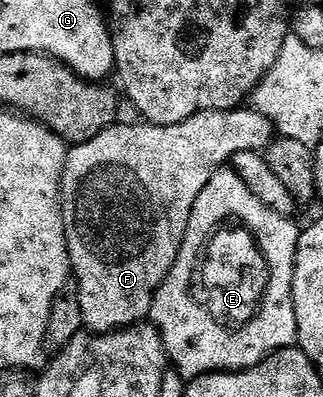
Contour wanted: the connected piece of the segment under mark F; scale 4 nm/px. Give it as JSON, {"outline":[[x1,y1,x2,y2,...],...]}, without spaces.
{"outline":[[241,106,221,112,199,112,186,122,174,126,160,127,159,124,139,122,140,124,123,124,117,122,110,125,98,138,90,138,90,142,82,142,67,149,64,157,64,169,60,179,60,212,64,216,64,229,66,230,66,242,68,243,68,263,71,275,76,281,80,291,82,302,82,322,89,333,114,332,121,328,130,328,149,319,152,310,152,299,156,297,156,291,160,284,170,274,174,262,184,245,187,226,190,223,191,207,202,193,211,176,221,171,231,161,234,154,242,150,263,153,274,139,274,129,269,116,263,116,251,106]]}

